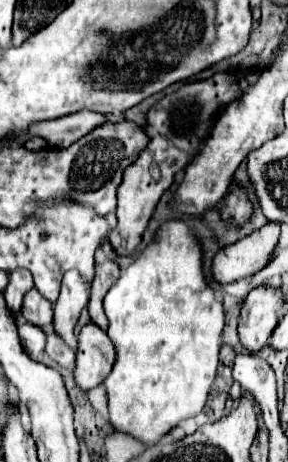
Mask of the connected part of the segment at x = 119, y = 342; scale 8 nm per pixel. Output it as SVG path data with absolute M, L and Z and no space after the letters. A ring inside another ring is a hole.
M182 221L164 223L154 243L150 243L134 263L122 269L120 279L104 299L104 311L110 319L108 337L116 347L114 369L104 381L110 423L114 429L132 435L144 445L154 445L182 419L194 417L202 411L216 377L218 351L222 345L222 301L216 299L214 291L206 285L202 273L202 249Z

